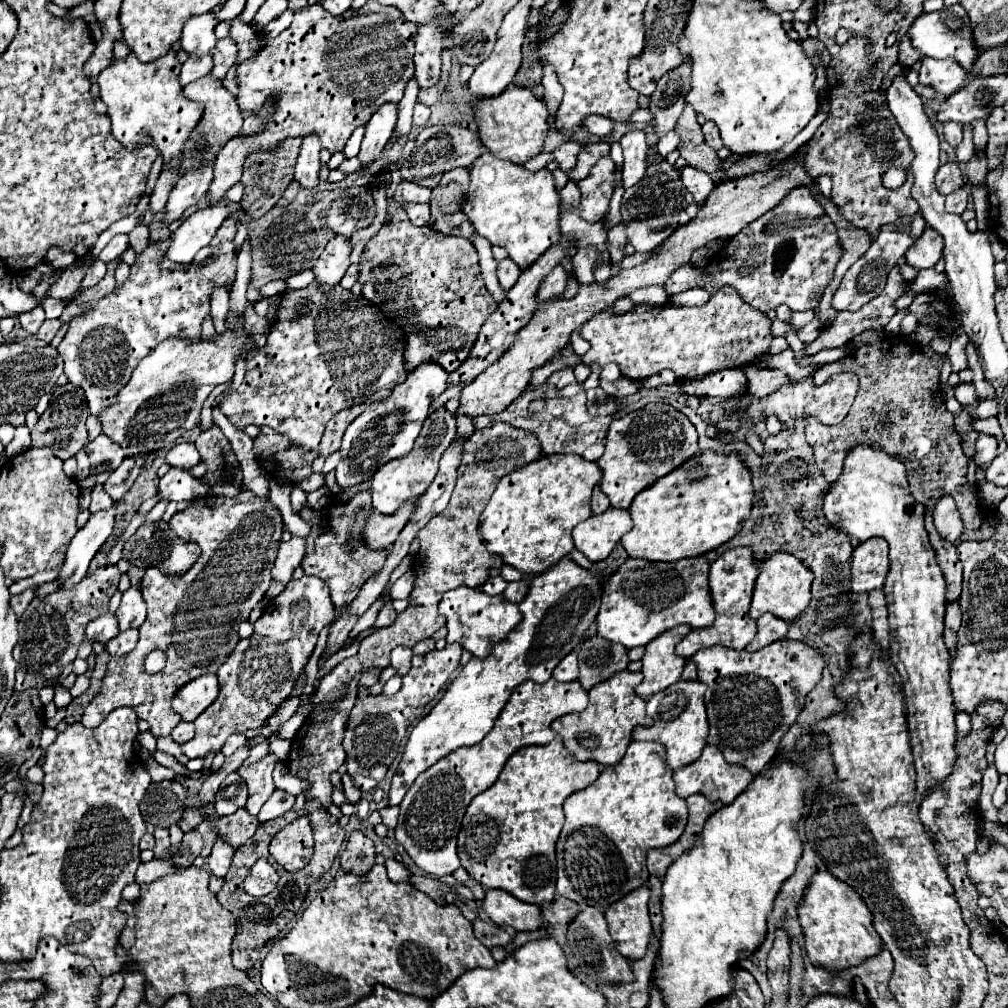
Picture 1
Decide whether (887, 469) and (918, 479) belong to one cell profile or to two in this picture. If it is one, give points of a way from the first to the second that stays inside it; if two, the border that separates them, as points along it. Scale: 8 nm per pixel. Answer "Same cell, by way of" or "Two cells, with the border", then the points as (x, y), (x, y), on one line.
Two cells, with the border (870, 448), (894, 455), (898, 461), (901, 461), (906, 466), (906, 475), (911, 494), (918, 503), (923, 503), (924, 506)

